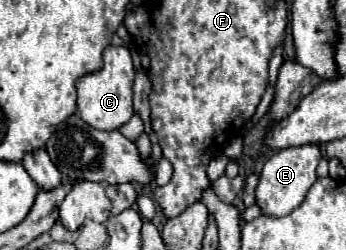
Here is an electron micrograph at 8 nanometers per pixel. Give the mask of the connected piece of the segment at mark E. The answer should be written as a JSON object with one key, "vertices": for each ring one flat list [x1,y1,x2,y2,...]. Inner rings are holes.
{"vertices":[[305,144,305,146,297,146,297,148,277,150,265,162,265,166,261,170,257,192,255,192,257,204,261,206,263,214,269,214,269,216,287,216,287,212,293,212,305,200,309,188,317,180,315,168,317,168,319,160,321,160,321,148,319,148,319,144]]}

